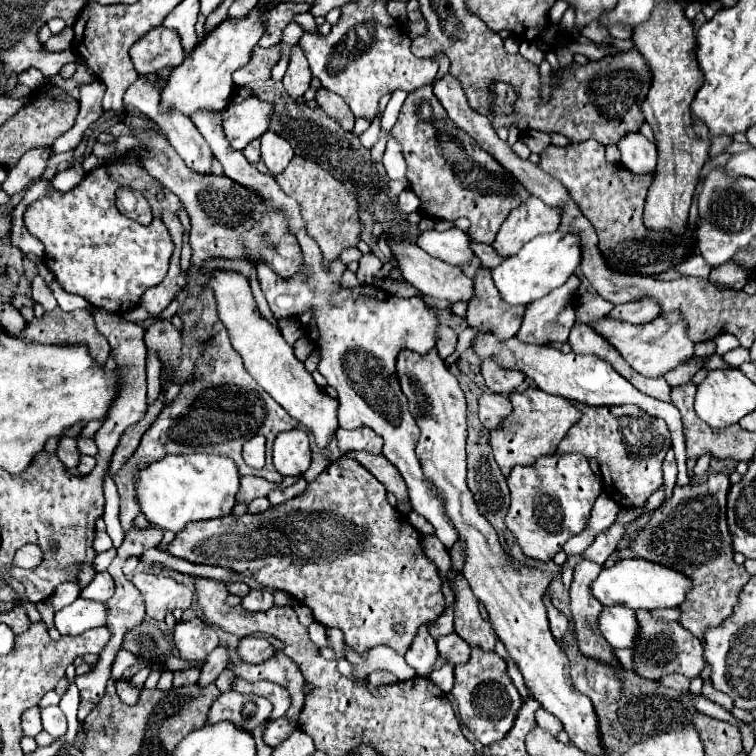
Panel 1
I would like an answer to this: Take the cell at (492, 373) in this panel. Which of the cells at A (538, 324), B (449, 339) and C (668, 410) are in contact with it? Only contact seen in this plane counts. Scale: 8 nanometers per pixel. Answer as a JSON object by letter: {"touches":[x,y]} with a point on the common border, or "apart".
{"A":"apart","B":"apart","C":{"touches":[507,367]}}

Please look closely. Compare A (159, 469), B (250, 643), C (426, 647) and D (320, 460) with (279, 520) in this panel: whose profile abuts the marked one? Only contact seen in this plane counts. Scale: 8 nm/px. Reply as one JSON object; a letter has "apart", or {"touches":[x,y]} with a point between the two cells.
{"A":{"touches":[203,520]},"B":"apart","C":{"touches":[415,636]},"D":{"touches":[319,474]}}

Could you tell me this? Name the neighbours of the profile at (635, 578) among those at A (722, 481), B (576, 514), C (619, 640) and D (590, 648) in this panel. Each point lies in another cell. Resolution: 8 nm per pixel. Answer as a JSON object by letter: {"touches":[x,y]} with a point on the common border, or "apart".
{"A":{"touches":[673,569]},"B":"apart","C":{"touches":[621,605]},"D":{"touches":[591,592]}}

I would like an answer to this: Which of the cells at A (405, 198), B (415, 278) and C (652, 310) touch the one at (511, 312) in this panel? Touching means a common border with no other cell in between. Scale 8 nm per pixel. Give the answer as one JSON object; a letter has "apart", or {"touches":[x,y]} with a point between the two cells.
{"A":"apart","B":{"touches":[474,292]},"C":"apart"}

